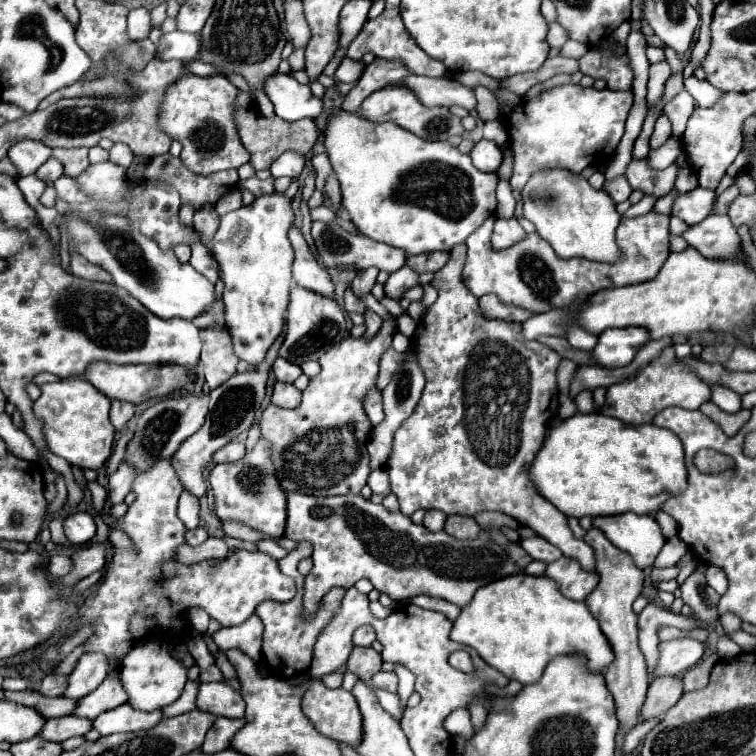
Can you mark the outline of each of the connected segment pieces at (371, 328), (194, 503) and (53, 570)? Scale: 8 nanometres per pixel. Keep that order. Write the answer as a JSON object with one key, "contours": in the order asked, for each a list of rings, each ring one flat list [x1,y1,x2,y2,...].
{"contours":[[[366,311,364,313,364,317,366,317,366,337,370,337,370,335,374,335,378,329,380,329,380,325,382,325,382,319,374,313,374,311]],[[184,489,178,501,178,517,186,525,186,529,194,529,199,525,199,499]],[[54,555,48,561,48,573,52,577,64,577,72,571,72,559,66,555]]]}

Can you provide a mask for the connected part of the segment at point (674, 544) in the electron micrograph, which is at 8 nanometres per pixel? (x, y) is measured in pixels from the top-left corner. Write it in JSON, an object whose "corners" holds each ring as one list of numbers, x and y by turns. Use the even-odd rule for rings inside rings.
{"corners":[[677,535,668,539,656,557,654,567,666,568,676,565,687,550,688,546]]}

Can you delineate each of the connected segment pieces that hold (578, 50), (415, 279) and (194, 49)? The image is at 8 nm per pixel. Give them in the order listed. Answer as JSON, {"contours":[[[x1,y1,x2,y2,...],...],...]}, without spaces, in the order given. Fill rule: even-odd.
{"contours":[[[568,40,560,49,559,55,579,59,588,51,588,46,574,40]],[[404,265,402,269,390,273,390,277,388,277,386,285,384,285,384,293,386,293,386,297,400,299,404,291,416,287,418,283,420,283,420,275,418,275,418,271,414,271,412,267]],[[172,31,162,35,158,47,156,47,156,57,158,59,180,59,180,61,190,61,200,55,202,43,200,43,200,33,184,33,184,31]]]}

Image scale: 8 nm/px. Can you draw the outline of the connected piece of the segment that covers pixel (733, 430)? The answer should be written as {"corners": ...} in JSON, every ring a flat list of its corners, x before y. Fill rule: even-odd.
{"corners":[[712,401,704,403,704,405,700,407,700,411,702,411,706,417,710,417,716,425,720,425,728,437,733,437,751,417,751,410,748,409,740,409,740,413,735,414,724,413,724,411,718,409]]}

